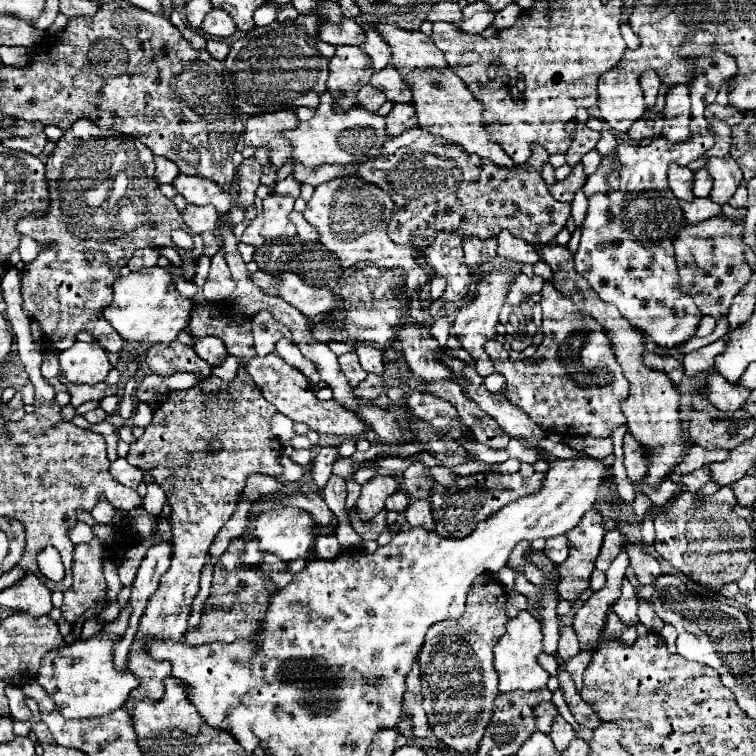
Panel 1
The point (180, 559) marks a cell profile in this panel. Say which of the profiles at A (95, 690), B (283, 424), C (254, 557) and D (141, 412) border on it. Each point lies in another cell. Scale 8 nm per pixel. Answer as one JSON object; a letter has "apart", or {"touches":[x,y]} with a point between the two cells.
{"A":{"touches":[136,677]},"B":{"touches":[273,432]},"C":"apart","D":{"touches":[151,420]}}

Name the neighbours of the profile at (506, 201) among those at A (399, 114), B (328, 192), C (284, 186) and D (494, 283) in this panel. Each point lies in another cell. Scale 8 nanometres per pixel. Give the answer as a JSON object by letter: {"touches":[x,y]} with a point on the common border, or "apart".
{"A":{"touches":[403,132]},"B":{"touches":[390,199]},"C":{"touches":[295,179]},"D":"apart"}

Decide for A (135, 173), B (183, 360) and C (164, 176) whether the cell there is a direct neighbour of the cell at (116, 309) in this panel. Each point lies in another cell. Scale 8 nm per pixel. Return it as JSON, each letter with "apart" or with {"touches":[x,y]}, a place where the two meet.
{"A":{"touches":[109,305]},"B":{"touches":[161,343]},"C":"apart"}

